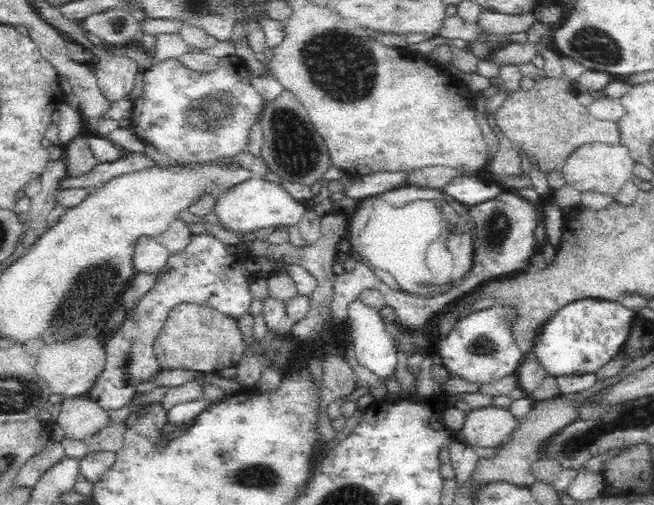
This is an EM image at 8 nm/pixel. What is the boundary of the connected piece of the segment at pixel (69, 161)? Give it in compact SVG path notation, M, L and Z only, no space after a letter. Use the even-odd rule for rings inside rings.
M85 126L68 144L62 144L66 172L70 175L80 175L99 164L88 144L89 136L90 132Z

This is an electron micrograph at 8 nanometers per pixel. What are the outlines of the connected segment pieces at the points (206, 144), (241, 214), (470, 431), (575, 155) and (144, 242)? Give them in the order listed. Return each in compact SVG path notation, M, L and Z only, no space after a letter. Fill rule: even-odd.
M238 55L224 56L219 62L218 66L208 72L198 72L197 70L190 69L178 56L170 56L170 58L164 58L161 62L152 63L150 68L147 68L143 72L144 84L142 93L138 98L133 100L132 117L130 118L132 132L137 134L140 140L145 142L145 145L154 146L160 154L166 155L167 158L176 163L198 163L202 162L202 160L208 160L208 158L216 158L216 156L238 155L243 147L246 148L250 127L256 120L260 119L265 99L250 83L250 79L252 78L250 71L244 66L242 59Z
M252 174L249 180L236 184L221 194L215 214L219 217L218 222L223 228L241 238L242 234L262 227L280 226L280 224L297 225L305 210L305 204L296 200L282 184L266 180L265 175L259 177Z
M490 404L484 408L472 409L466 417L464 423L464 434L466 438L464 442L469 445L480 446L498 446L500 442L504 441L511 432L518 426L519 417L512 411L511 407L500 407Z
M586 140L580 146L572 148L564 158L561 171L564 179L576 190L596 190L607 193L615 198L622 184L632 176L632 156L628 148L618 142L602 142L601 140Z
M140 236L132 250L132 266L136 272L156 272L164 266L169 250L152 236Z

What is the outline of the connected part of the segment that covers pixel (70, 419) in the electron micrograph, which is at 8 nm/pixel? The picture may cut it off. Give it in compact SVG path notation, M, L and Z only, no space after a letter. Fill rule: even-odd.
M66 396L60 403L55 422L70 439L83 440L109 422L108 412L89 396Z

